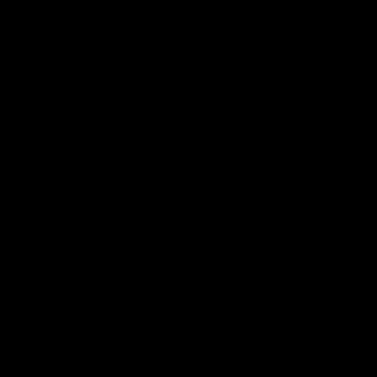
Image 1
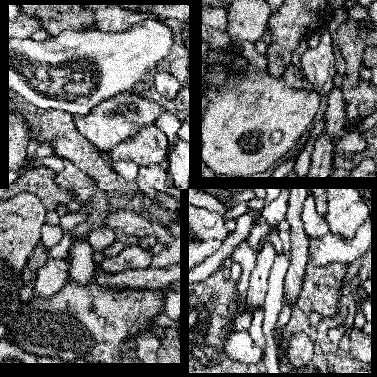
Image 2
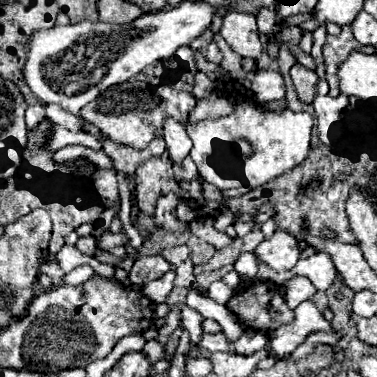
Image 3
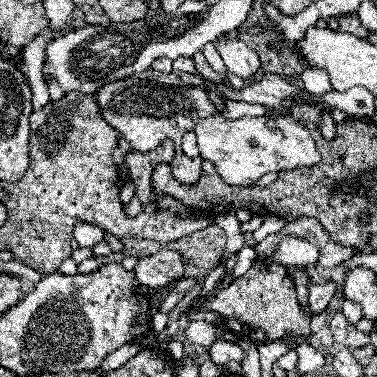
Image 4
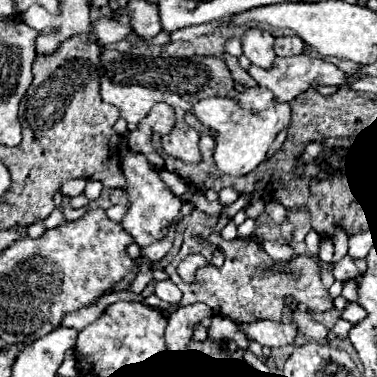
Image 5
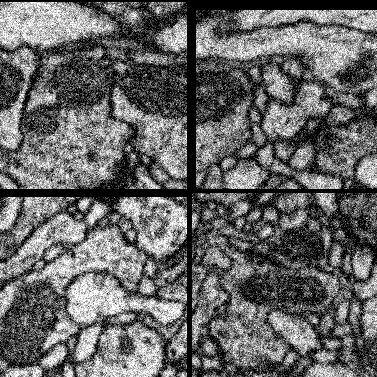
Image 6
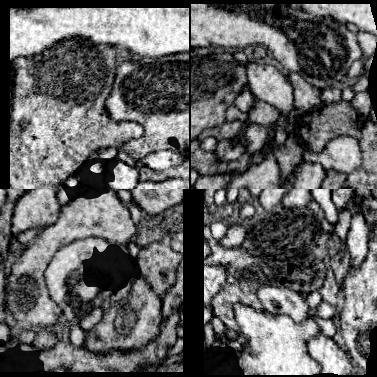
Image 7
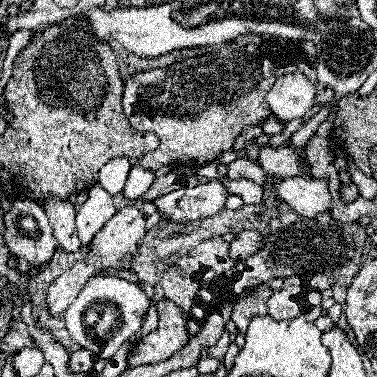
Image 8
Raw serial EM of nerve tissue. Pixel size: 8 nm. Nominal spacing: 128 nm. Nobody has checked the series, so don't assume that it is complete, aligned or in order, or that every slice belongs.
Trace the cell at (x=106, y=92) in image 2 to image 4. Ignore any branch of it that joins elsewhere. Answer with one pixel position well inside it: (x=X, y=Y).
(x=100, y=55)

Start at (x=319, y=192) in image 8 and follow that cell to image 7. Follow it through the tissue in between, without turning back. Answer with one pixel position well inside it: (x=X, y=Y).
(x=265, y=181)

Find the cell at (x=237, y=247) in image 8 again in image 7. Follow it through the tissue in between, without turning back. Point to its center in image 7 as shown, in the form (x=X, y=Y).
(x=236, y=235)

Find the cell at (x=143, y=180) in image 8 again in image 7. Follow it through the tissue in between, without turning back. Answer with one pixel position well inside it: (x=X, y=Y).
(x=122, y=177)

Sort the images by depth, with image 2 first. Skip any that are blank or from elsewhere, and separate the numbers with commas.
2, 3, 4, 5, 6, 7, 8

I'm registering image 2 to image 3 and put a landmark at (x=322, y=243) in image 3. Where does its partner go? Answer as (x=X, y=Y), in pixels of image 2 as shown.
(x=307, y=230)

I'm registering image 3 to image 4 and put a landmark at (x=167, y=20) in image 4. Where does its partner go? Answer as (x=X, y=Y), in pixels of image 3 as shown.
(x=162, y=17)

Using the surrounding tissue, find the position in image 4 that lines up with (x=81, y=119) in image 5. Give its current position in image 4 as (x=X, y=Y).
(x=91, y=149)

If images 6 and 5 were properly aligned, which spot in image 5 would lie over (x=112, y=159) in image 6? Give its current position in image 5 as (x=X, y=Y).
(x=109, y=137)

